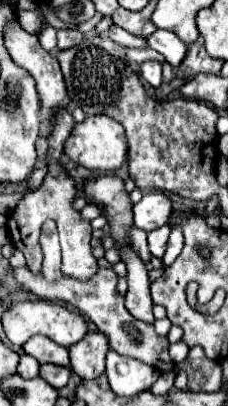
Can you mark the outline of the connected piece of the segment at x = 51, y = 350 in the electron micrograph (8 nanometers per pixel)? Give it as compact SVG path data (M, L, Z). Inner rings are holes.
M31 336L25 344L23 344L23 350L37 358L41 364L57 364L57 366L71 366L69 364L69 350L51 342L51 338L47 336Z

